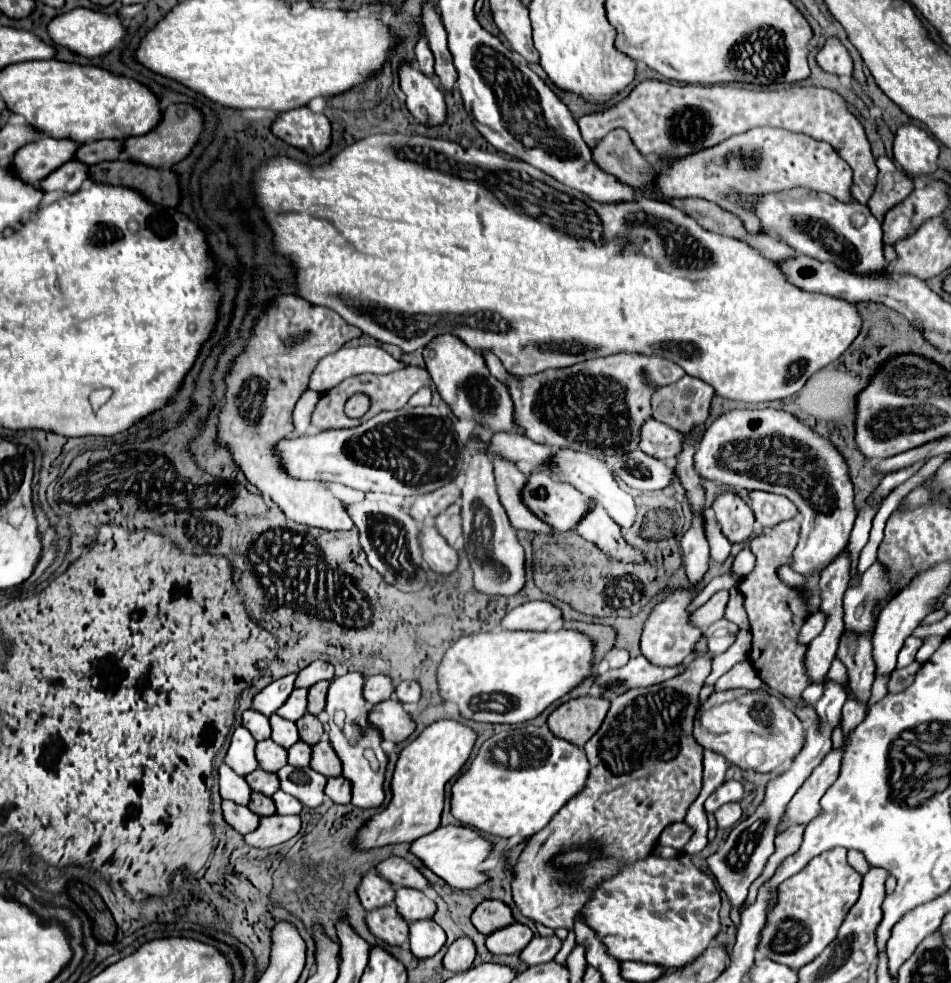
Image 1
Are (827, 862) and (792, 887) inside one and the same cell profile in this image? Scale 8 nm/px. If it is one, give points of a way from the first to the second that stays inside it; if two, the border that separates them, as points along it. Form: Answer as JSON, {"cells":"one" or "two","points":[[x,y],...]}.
{"cells":"one","points":[[811,876]]}

